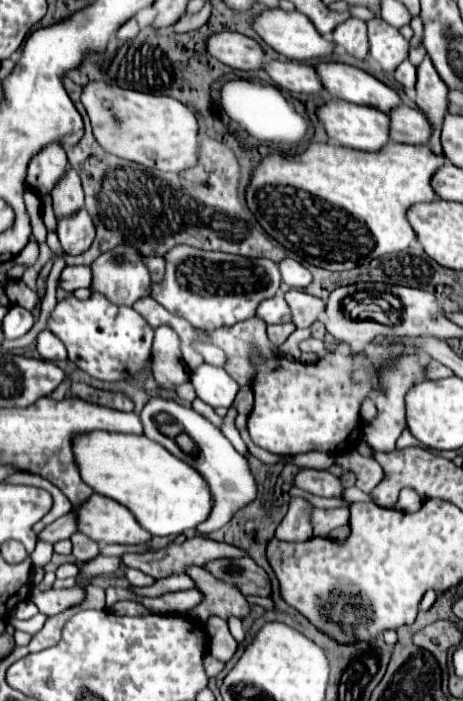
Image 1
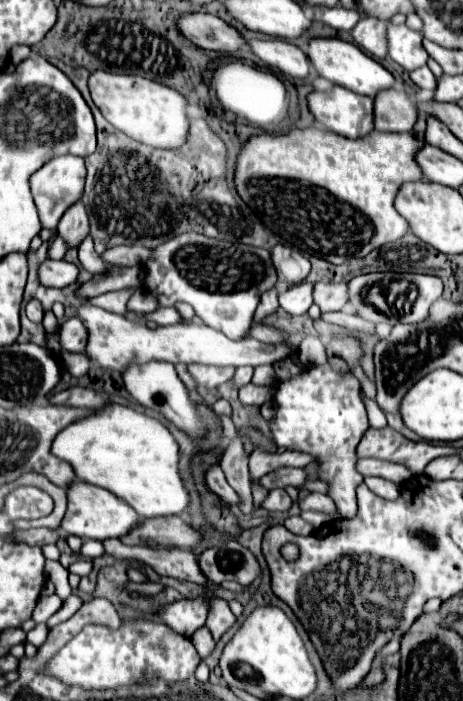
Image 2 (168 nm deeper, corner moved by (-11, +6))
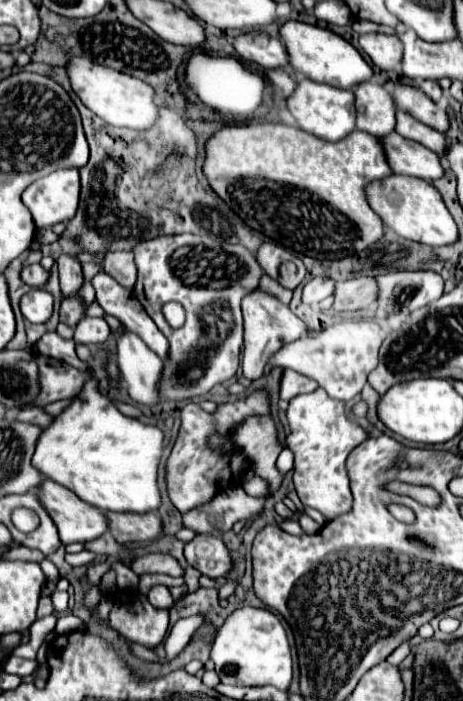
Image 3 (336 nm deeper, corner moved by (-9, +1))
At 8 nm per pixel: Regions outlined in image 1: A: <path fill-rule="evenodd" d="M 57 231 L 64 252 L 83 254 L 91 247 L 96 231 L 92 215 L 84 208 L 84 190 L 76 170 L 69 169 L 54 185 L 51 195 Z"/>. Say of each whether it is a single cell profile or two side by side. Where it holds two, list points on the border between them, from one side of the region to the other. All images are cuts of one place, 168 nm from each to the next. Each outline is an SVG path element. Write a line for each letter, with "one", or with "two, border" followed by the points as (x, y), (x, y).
A: two, border (83, 208), (69, 217), (57, 220)

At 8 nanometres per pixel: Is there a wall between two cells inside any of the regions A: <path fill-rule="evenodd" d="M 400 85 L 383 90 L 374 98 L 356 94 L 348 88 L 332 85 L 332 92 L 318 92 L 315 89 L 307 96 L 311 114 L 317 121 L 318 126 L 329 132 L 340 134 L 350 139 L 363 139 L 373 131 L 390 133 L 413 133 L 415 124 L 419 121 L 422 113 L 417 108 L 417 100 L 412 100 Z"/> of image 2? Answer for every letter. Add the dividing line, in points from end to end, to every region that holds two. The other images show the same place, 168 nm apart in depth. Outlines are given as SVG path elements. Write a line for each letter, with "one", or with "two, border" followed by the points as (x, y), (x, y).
A: two, border (373, 98), (374, 114), (375, 129)

